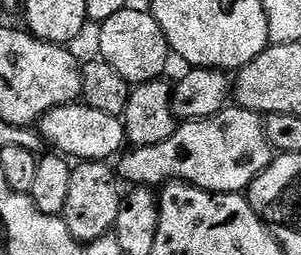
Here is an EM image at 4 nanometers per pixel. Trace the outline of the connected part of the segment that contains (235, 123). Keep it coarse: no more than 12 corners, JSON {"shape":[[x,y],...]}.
{"shape":[[229,105],[116,160],[130,188],[235,195],[274,158],[264,118]]}

